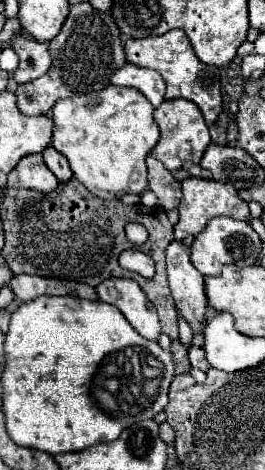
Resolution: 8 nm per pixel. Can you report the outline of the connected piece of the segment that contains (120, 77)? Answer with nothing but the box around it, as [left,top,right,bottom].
[110,62,166,108]

